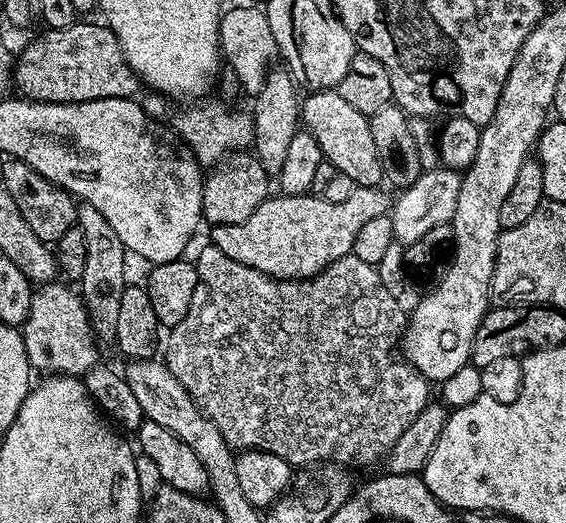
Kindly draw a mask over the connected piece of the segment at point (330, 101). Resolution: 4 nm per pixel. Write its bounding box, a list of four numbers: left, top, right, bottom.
[301,89,384,187]

